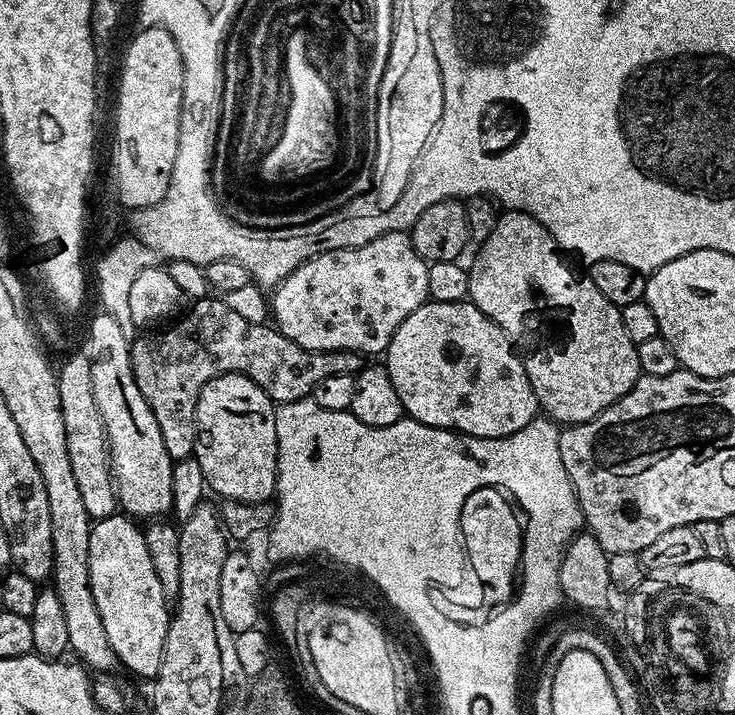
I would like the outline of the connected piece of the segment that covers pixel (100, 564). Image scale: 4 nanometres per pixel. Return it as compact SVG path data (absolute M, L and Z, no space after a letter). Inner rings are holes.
M123 514L107 516L105 520L95 521L90 534L90 586L94 590L94 602L98 602L98 614L102 614L102 626L106 629L106 638L110 638L110 646L114 646L114 654L120 659L121 665L129 668L136 676L155 678L162 666L162 650L166 646L168 621L170 619L170 601L162 594L162 582L158 582L158 574L154 574L154 562L150 562L150 550L146 550L146 538L141 525L135 519Z

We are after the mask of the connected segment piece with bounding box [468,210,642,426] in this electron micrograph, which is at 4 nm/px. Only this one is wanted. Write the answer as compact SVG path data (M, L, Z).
M508 210L491 228L492 233L485 238L468 268L468 300L508 335L524 364L537 405L543 411L545 408L557 425L571 426L593 420L627 394L642 375L637 344L626 334L626 326L622 326L620 309L598 291L588 275L568 261L571 259L542 222L525 212Z

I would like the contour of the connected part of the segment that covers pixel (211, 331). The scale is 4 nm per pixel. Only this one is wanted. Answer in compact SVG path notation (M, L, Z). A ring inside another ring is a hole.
M197 299L192 304L193 308L188 313L185 311L171 326L151 334L137 335L130 344L134 382L138 382L142 398L146 398L150 410L154 410L154 418L158 418L158 430L162 430L162 443L166 445L166 454L170 454L174 462L187 460L195 453L198 394L202 394L202 386L206 386L206 382L222 374L241 372L243 376L248 376L255 384L262 386L262 390L266 390L273 402L281 405L309 399L314 386L318 386L322 378L333 374L355 374L366 367L365 357L359 352L311 352L298 346L298 342L290 342L290 338L286 338L271 323L251 324L244 312L230 310L224 299L210 299Z

